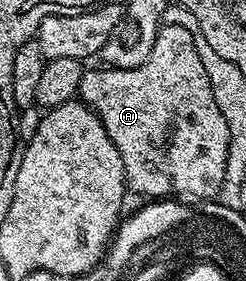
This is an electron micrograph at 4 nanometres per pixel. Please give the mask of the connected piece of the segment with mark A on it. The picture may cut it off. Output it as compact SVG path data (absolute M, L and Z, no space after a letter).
M163 24L158 30L156 46L152 46L152 54L148 54L148 62L144 66L135 68L111 68L109 66L87 67L80 78L80 90L78 96L82 103L87 104L100 118L104 130L108 130L108 138L120 150L120 158L124 162L124 174L126 186L131 193L139 192L142 198L181 198L186 202L194 200L206 200L210 202L214 196L226 184L226 167L228 166L228 146L230 135L228 134L228 122L224 122L224 114L220 114L220 106L216 106L216 98L212 94L212 82L208 82L208 70L204 70L204 62L198 53L198 40L195 33L184 30L184 26L175 24Z

